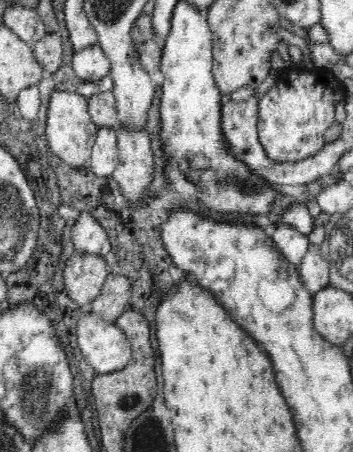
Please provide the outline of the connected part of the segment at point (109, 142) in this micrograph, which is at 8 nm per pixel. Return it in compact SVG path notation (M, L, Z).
M100 127L92 146L90 168L97 176L111 176L119 163L118 138L115 129Z

